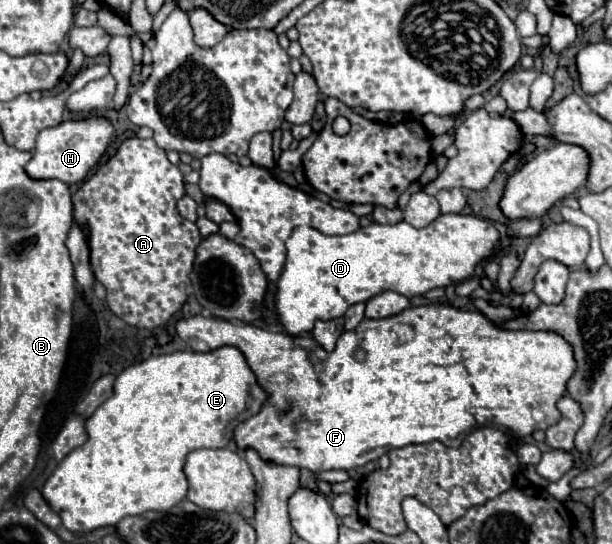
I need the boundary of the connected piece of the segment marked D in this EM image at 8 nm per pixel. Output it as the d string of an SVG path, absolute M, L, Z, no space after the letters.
M439 215L423 229L409 223L371 223L337 237L323 235L311 227L297 227L285 245L285 267L275 283L275 313L279 325L297 337L313 331L317 319L343 317L349 305L367 301L377 293L395 291L415 297L471 277L477 263L497 251L499 231L491 221L479 217Z

